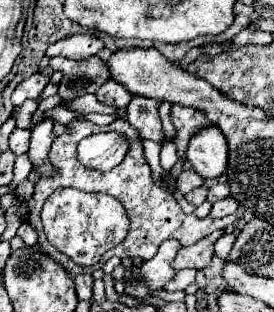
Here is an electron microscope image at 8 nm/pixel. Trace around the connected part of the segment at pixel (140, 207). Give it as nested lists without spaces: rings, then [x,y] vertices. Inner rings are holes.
[[[117,118],[115,122],[111,122],[111,124],[107,124],[107,126],[97,126],[97,124],[89,122],[89,120],[81,120],[81,122],[73,120],[69,126],[71,126],[71,130],[69,130],[67,134],[57,136],[55,142],[53,142],[53,146],[51,146],[49,162],[51,162],[51,166],[55,168],[55,174],[37,180],[35,192],[33,192],[31,200],[27,202],[27,206],[29,206],[29,218],[27,218],[27,220],[29,220],[31,226],[35,226],[35,230],[37,230],[37,234],[39,234],[37,244],[39,244],[43,250],[47,250],[47,254],[53,256],[57,262],[61,262],[71,276],[77,276],[77,274],[93,274],[102,267],[102,261],[105,262],[105,260],[108,260],[109,257],[112,256],[131,258],[131,260],[139,258],[141,262],[147,262],[147,260],[153,258],[153,254],[157,252],[159,244],[161,244],[163,240],[167,240],[167,238],[175,238],[175,240],[179,240],[183,246],[191,246],[193,242],[209,236],[209,234],[215,232],[215,230],[227,228],[227,226],[231,226],[235,220],[241,218],[241,210],[239,210],[237,214],[233,214],[233,216],[225,216],[225,218],[219,218],[219,220],[215,220],[215,218],[197,218],[195,214],[191,214],[191,216],[185,214],[185,212],[181,210],[179,202],[175,200],[175,196],[153,182],[151,168],[149,168],[149,164],[147,164],[147,160],[145,160],[143,146],[141,146],[141,142],[139,142],[139,134],[135,132],[135,128],[133,128],[125,118]],[[95,132],[119,132],[119,134],[123,134],[123,136],[129,140],[129,152],[127,152],[127,156],[123,158],[123,162],[121,162],[119,166],[115,166],[115,168],[109,170],[109,172],[97,172],[97,170],[85,168],[85,166],[79,162],[79,158],[77,158],[77,144],[79,144],[83,138],[87,138],[87,136],[91,136],[91,134],[95,134]],[[63,186],[77,188],[77,190],[91,192],[91,194],[95,194],[95,192],[105,192],[105,194],[115,196],[117,200],[121,200],[121,204],[123,204],[125,210],[127,210],[127,216],[129,216],[129,220],[131,220],[131,230],[129,230],[127,238],[123,240],[123,244],[119,244],[119,246],[115,246],[107,251],[102,256],[102,261],[95,266],[87,268],[77,266],[71,258],[65,258],[65,254],[61,254],[55,246],[51,246],[51,244],[47,242],[47,238],[45,238],[45,232],[43,232],[43,226],[41,226],[41,220],[39,220],[41,206],[43,206],[43,202],[47,200],[47,196],[49,196],[51,192],[55,192],[57,188],[63,188]]]

